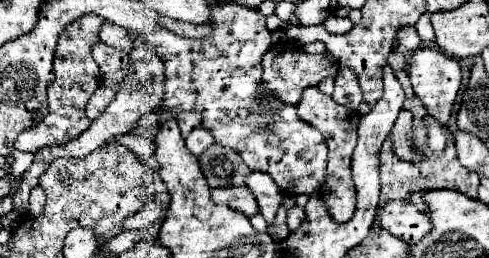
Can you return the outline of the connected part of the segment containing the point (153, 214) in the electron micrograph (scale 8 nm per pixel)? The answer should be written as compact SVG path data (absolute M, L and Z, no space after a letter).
M150 200L144 204L144 208L140 212L136 212L134 216L130 216L128 220L124 220L124 228L126 230L138 230L138 228L148 228L160 212L160 202L158 200Z

